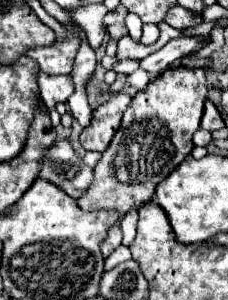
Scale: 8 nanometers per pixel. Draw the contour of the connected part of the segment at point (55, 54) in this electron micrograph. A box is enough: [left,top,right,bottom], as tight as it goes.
[25,25,81,75]

